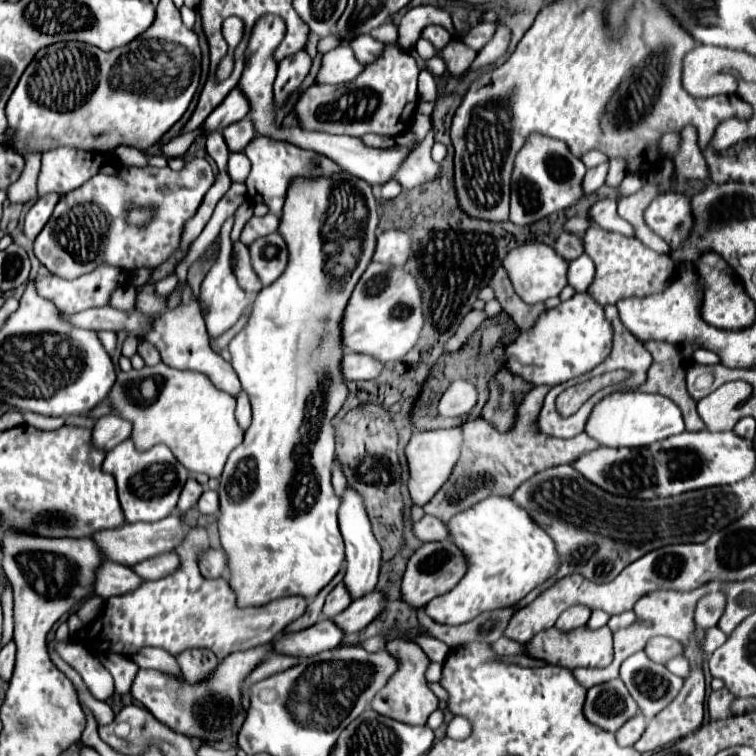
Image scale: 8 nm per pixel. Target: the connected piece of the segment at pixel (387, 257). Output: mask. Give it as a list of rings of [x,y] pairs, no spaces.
[[[386,230],[378,236],[378,246],[374,252],[376,262],[404,266],[410,256],[412,256],[412,242],[406,232]]]

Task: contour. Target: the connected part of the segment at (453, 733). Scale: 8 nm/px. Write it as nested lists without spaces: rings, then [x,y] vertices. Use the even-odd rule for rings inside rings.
[[[454,716],[454,720],[448,724],[448,736],[450,738],[456,738],[456,740],[464,740],[468,738],[472,732],[472,726],[470,726],[470,720],[462,718],[462,716]]]

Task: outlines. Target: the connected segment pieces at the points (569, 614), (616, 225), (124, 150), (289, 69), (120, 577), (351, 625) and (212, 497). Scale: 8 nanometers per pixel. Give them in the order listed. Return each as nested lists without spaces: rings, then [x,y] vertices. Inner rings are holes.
[[[574,606],[574,608],[568,608],[560,620],[554,624],[554,628],[558,630],[564,630],[564,632],[572,632],[576,628],[585,625],[591,616],[591,611],[584,606]]]
[[[616,198],[598,200],[590,208],[590,220],[596,222],[604,230],[614,230],[614,232],[620,232],[624,236],[632,236],[634,234],[632,226],[626,224],[624,220],[620,220],[620,216],[616,214]]]
[[[118,146],[114,150],[114,156],[126,166],[146,166],[148,164],[144,152],[140,152],[136,148],[128,148],[128,146]]]
[[[302,50],[294,54],[294,58],[286,58],[286,62],[278,64],[278,76],[274,82],[274,98],[276,104],[282,108],[290,100],[290,96],[300,88],[302,80],[310,72],[310,56]]]
[[[106,560],[100,568],[98,568],[98,576],[96,576],[96,594],[102,596],[104,600],[108,600],[110,596],[116,594],[128,594],[130,590],[136,590],[138,586],[142,586],[146,580],[140,578],[138,574],[134,574],[132,568],[122,566],[118,562],[110,562]]]
[[[372,590],[370,594],[354,600],[344,612],[334,616],[336,626],[346,630],[346,634],[356,634],[366,628],[382,610],[386,608],[386,594],[382,590]]]
[[[206,490],[202,498],[198,500],[198,510],[202,514],[218,514],[220,502],[218,502],[218,492],[216,490]]]

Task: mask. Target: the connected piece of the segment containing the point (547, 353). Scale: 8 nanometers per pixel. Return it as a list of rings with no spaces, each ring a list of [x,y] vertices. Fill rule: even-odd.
[[[578,292],[554,310],[546,310],[534,328],[522,330],[516,342],[506,348],[504,366],[534,386],[558,386],[604,362],[612,350],[612,336],[614,330],[604,316],[604,308],[588,292]]]

